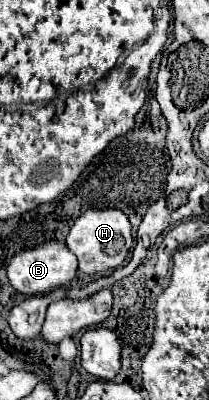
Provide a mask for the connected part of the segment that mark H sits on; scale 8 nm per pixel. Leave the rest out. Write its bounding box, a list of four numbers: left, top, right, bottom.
[67,208,133,274]

